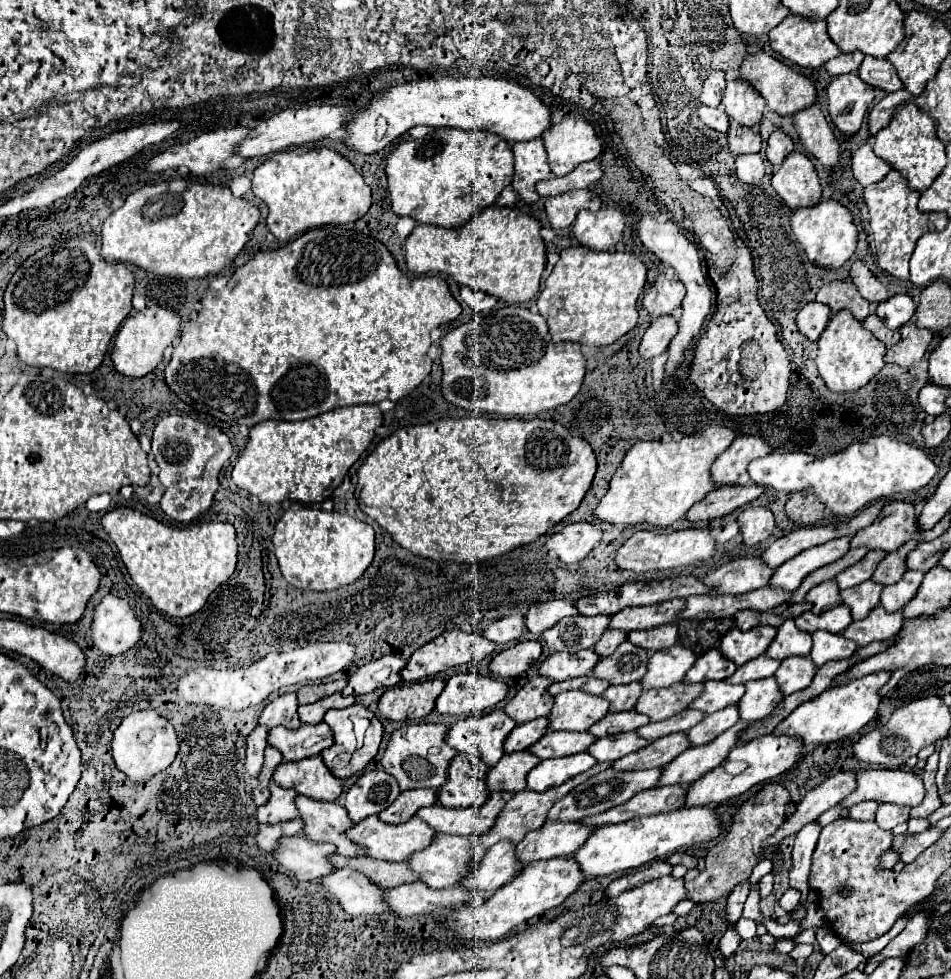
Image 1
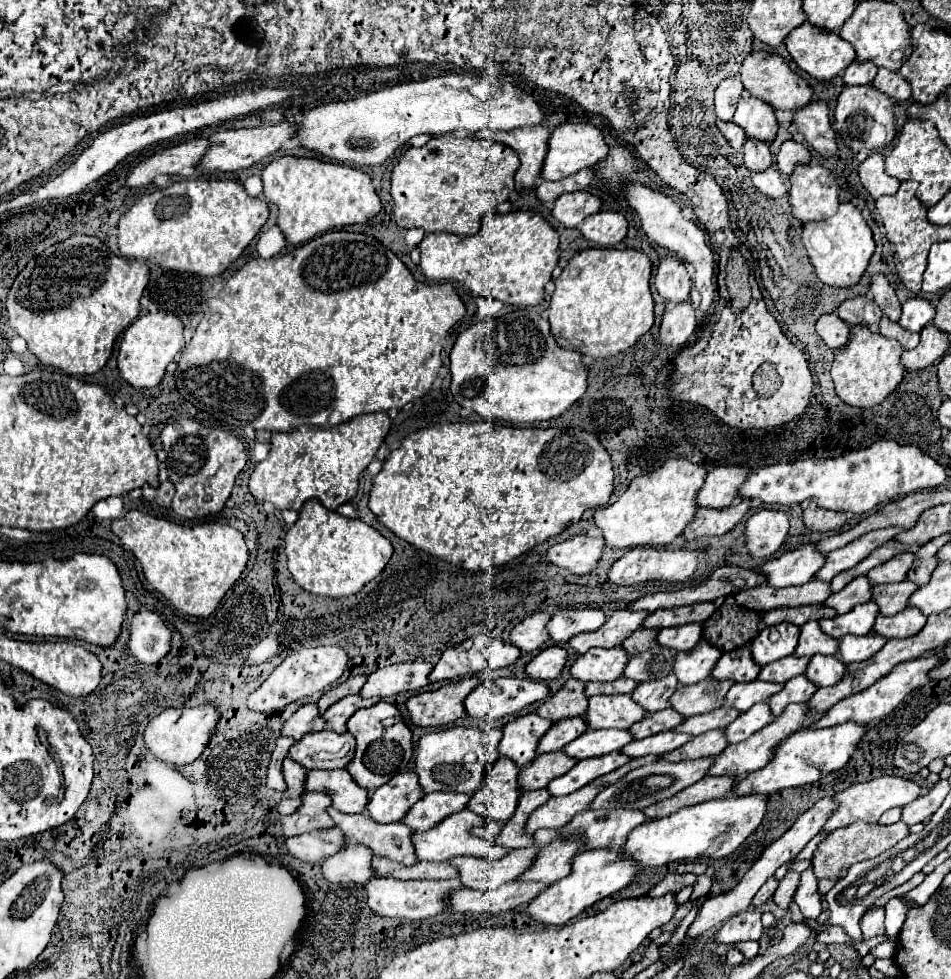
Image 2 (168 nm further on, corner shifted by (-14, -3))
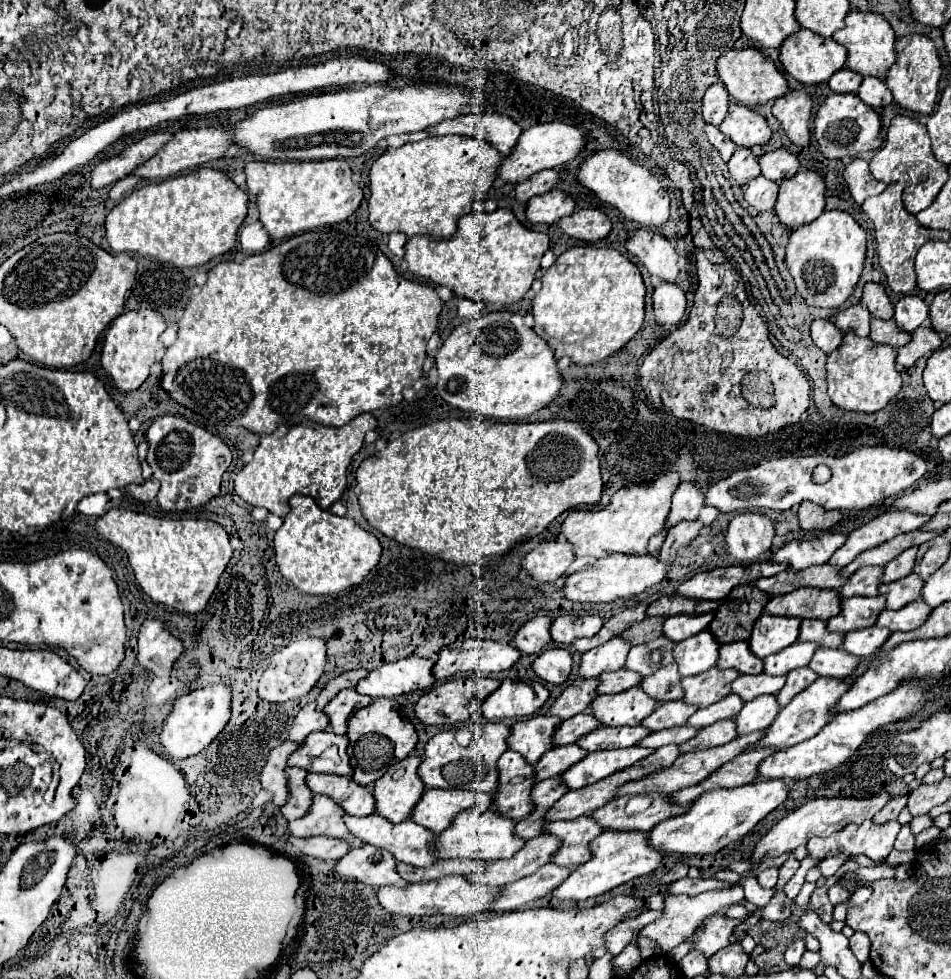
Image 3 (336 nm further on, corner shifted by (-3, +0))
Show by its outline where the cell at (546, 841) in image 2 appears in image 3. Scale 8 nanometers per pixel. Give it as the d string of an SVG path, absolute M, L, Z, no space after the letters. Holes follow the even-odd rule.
M580 816L568 822L544 822L542 828L544 834L552 834L562 842L560 848L552 854L550 862L572 870L590 858L588 842L602 832L600 826L596 826L596 822L588 816Z

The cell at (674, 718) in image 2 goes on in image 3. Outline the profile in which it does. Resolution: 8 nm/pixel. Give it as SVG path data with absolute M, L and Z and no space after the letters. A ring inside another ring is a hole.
M680 700L664 702L664 704L658 704L656 710L648 718L642 720L642 726L652 730L652 732L682 726L694 714L694 710L696 710L694 706L688 706L688 704L680 702Z

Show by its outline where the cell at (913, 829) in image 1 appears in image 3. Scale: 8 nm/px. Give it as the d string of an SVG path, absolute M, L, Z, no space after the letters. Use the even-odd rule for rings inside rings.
M921 815L915 817L910 822L911 832L916 835L920 833L922 830L930 827L933 823L933 820L929 815Z

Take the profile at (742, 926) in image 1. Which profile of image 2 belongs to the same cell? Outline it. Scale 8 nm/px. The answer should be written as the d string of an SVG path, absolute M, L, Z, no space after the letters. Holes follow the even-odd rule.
M747 909L727 923L723 923L717 933L713 935L715 943L741 943L741 941L759 941L763 935L761 925L761 911L759 909Z

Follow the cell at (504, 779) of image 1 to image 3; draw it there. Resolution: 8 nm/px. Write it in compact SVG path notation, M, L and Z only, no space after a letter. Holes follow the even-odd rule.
M576 744L556 746L548 750L536 764L534 764L534 780L546 780L560 776L566 772L574 762L586 756L586 750L580 750Z

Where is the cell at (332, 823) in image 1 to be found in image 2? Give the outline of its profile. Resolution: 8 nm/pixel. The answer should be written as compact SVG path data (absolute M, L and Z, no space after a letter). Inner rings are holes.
M329 807L329 815L335 821L335 825L343 829L349 843L363 843L371 847L375 855L399 861L403 865L417 863L417 857L413 851L415 847L411 843L411 837L415 831L405 823L399 821L399 823L381 825L373 821L367 813L345 815L333 807Z

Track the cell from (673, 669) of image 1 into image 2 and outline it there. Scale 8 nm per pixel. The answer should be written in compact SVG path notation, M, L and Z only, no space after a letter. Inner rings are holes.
M703 639L691 651L677 653L673 671L679 679L679 685L693 685L707 679L719 657L719 649L715 649L715 645L707 645L707 641Z

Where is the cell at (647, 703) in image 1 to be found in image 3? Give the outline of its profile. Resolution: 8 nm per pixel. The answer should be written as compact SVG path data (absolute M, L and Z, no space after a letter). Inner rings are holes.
M710 668L702 674L682 678L682 690L684 698L682 702L696 706L696 708L706 708L724 696L730 694L730 684L734 678L738 678L738 670L718 670Z

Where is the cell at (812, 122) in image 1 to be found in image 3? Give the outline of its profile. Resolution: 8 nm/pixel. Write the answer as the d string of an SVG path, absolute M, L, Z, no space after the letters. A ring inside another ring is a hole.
M790 90L782 98L774 100L772 114L780 120L786 136L796 146L808 146L810 142L810 118L812 98L804 90Z

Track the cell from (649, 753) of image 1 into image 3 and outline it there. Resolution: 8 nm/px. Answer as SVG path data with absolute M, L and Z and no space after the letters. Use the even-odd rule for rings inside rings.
M720 720L716 724L702 728L694 738L680 744L678 748L680 748L680 752L694 752L694 750L704 750L704 748L714 748L714 746L726 744L732 738L736 738L734 720Z

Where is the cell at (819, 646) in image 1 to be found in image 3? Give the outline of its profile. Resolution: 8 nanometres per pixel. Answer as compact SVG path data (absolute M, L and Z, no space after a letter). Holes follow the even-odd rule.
M878 626L848 632L844 636L842 650L846 650L848 654L860 656L860 658L870 656L870 654L874 654L884 644L888 634L890 634L890 630L884 630L884 628L878 628Z

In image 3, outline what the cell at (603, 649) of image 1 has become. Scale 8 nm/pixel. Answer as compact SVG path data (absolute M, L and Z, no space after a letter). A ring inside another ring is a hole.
M644 618L642 622L636 622L628 630L624 630L620 636L626 642L630 642L632 646L650 642L652 638L662 636L662 622L664 622L664 618Z

